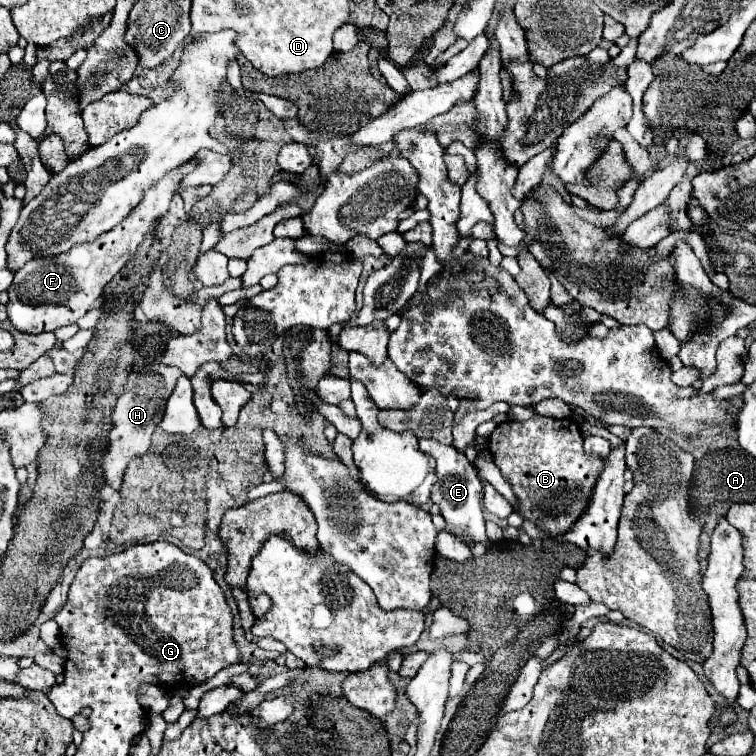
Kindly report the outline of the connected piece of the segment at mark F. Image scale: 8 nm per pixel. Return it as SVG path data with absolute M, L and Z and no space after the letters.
M192 157L180 167L168 171L162 179L158 179L146 191L146 195L142 197L142 203L138 203L118 227L114 227L106 235L100 235L96 241L76 245L74 249L58 257L28 261L14 275L14 281L8 289L10 301L6 307L8 307L8 319L14 325L14 329L22 333L56 331L58 327L72 325L80 317L84 317L86 311L92 309L94 301L102 295L102 289L106 287L106 283L130 261L136 247L144 241L146 231L152 229L156 221L168 211L170 199L174 197L178 183L182 181L182 177L194 171L196 165L198 165L198 159Z

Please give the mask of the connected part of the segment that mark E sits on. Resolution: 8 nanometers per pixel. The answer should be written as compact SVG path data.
M420 439L420 451L434 457L436 461L436 475L438 475L438 483L432 489L432 501L438 503L442 517L446 519L446 523L458 527L460 531L466 533L466 539L472 543L484 541L486 531L484 531L484 511L482 511L482 497L484 497L484 489L482 489L482 481L474 469L474 465L466 459L464 453L456 451L450 445L442 445L436 443L434 439Z

